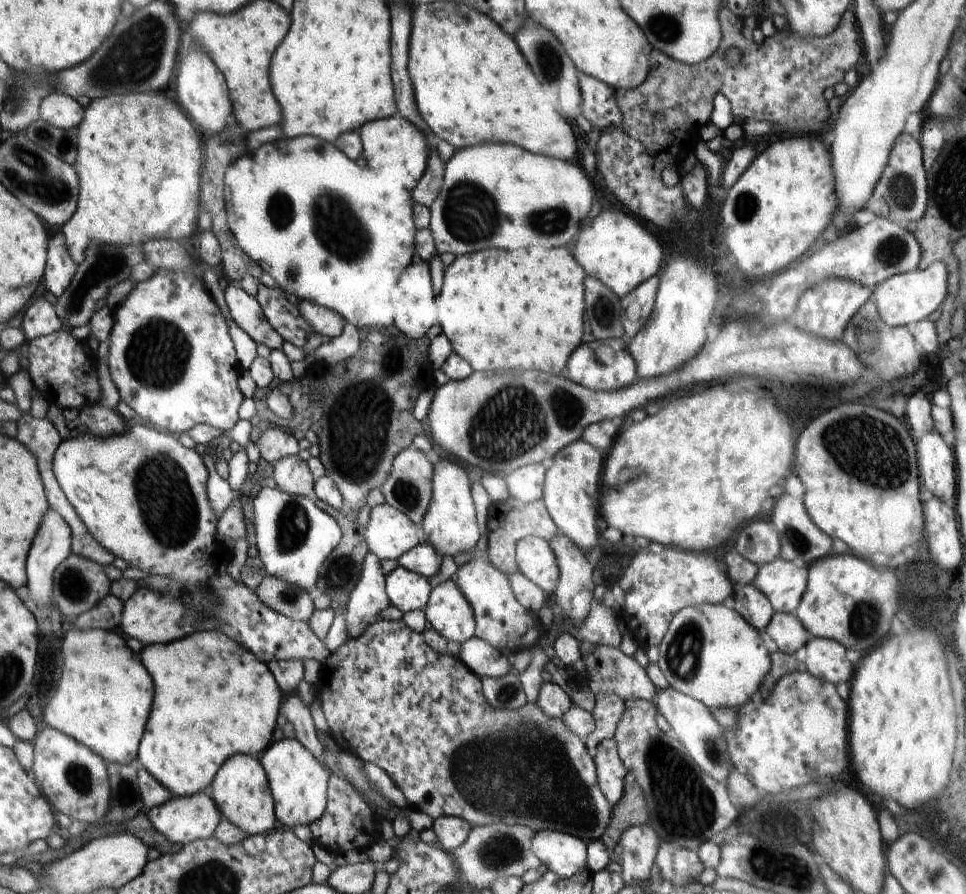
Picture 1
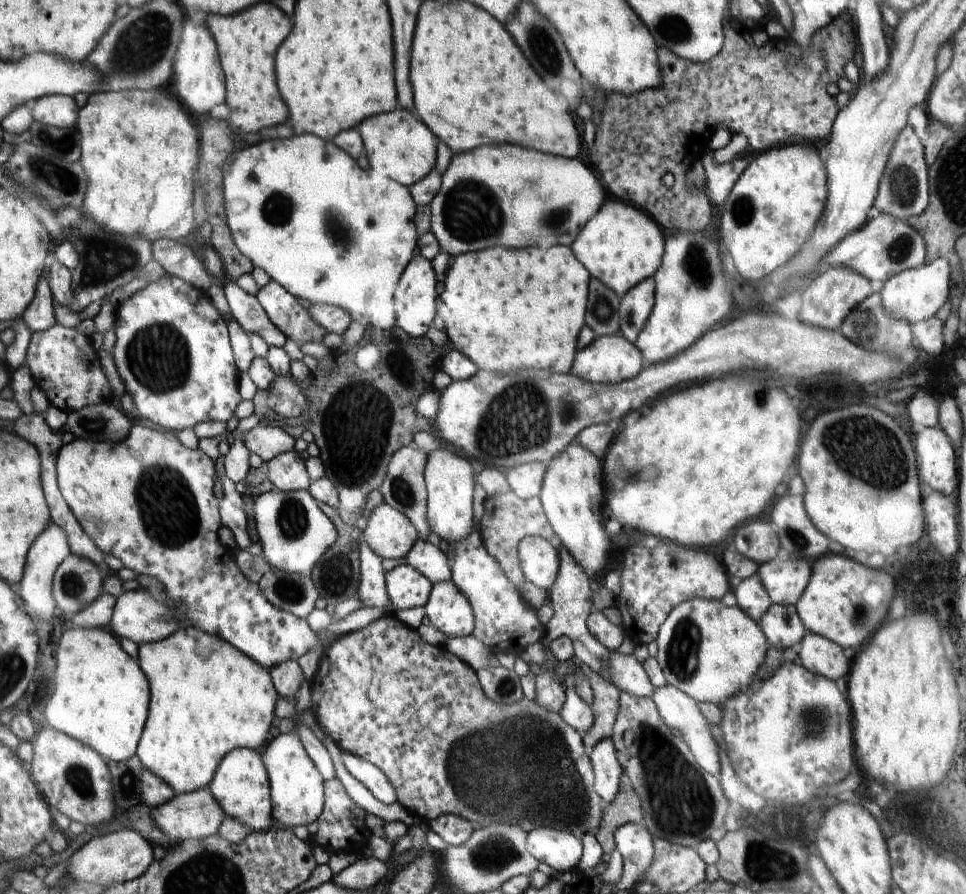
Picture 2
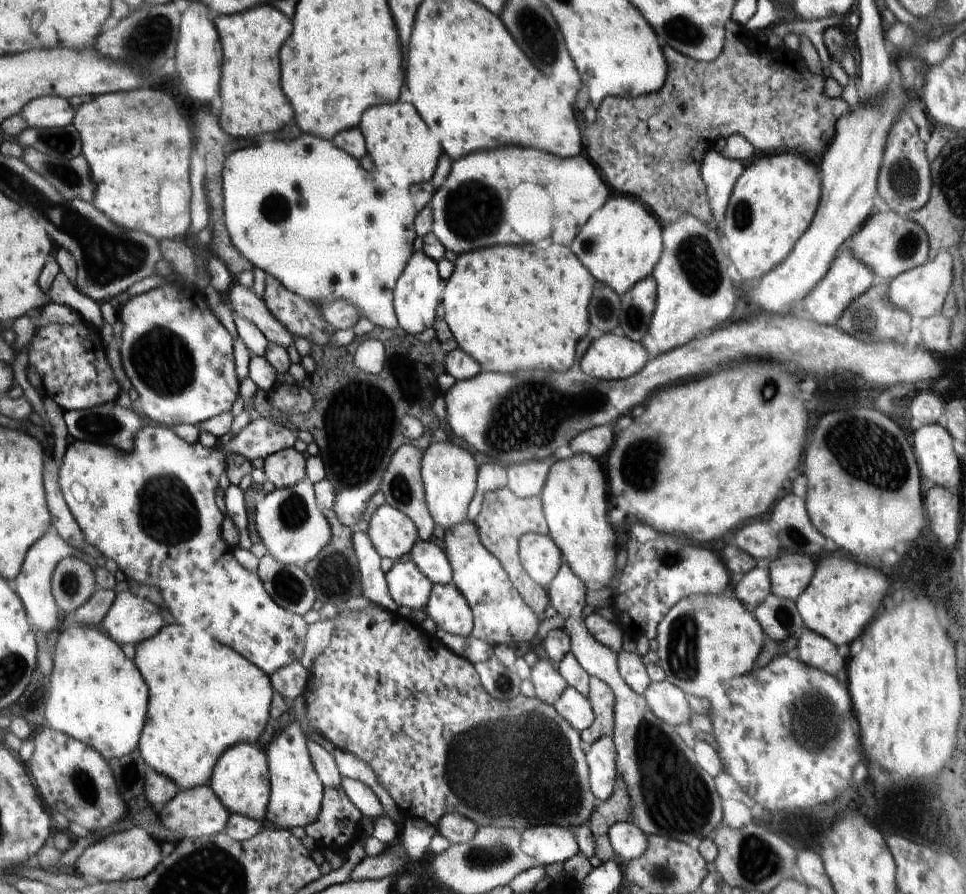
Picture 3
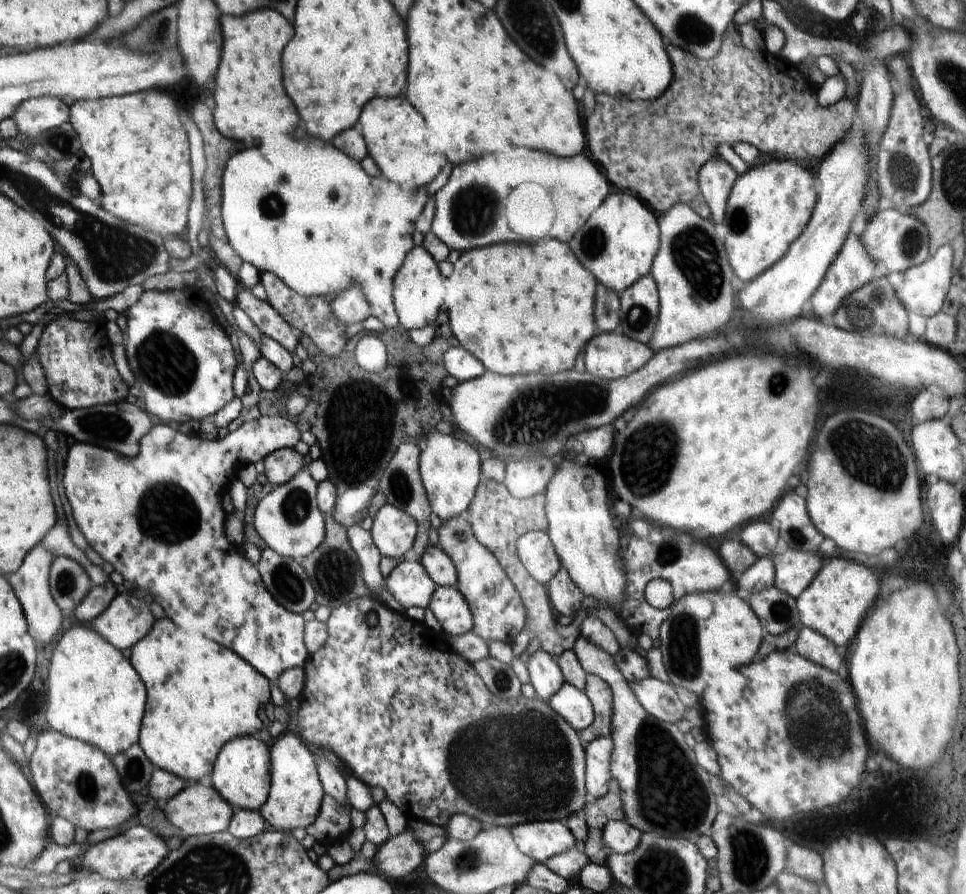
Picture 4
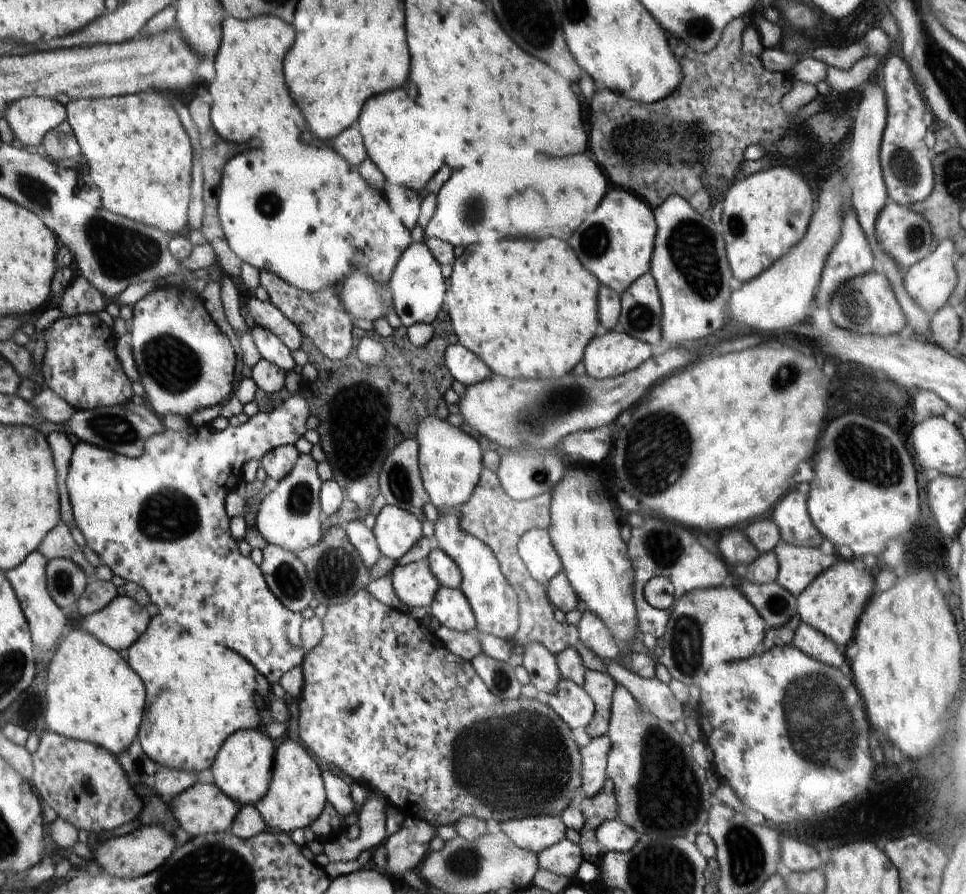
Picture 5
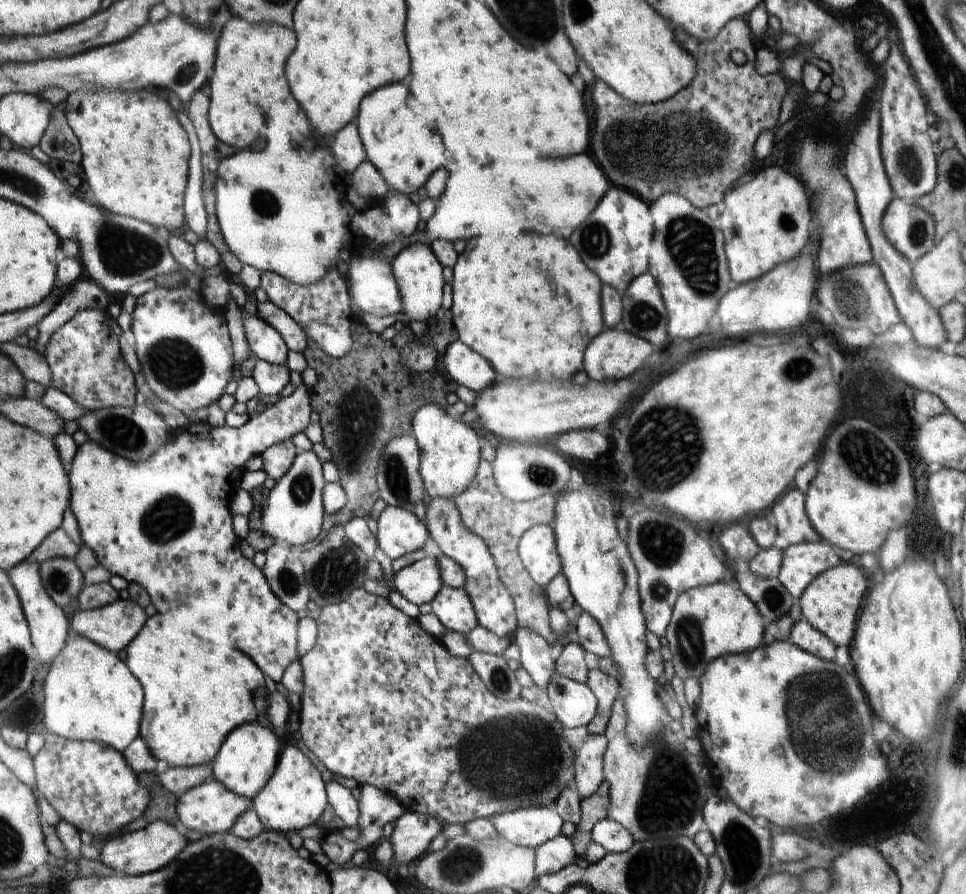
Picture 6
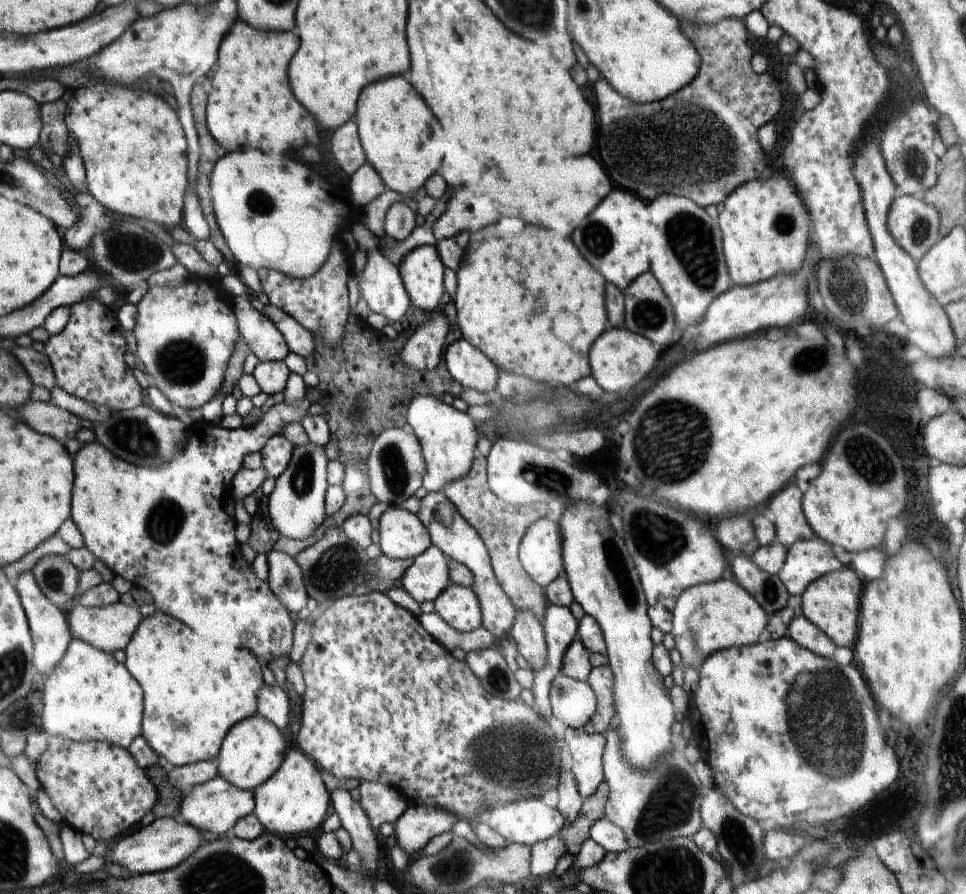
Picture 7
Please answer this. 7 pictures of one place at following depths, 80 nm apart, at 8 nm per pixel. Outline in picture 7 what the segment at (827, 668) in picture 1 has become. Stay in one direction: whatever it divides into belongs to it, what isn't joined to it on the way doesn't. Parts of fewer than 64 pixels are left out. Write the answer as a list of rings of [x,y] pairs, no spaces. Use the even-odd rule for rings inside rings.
[[[803,614],[794,618],[789,624],[789,637],[818,656],[829,659],[834,656],[836,646],[834,646],[833,640]]]

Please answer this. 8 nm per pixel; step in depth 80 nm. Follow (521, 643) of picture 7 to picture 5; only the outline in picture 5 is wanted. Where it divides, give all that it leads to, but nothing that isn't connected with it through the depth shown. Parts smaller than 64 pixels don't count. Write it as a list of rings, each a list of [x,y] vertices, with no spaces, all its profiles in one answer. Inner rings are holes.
[[[530,643],[524,647],[522,664],[529,671],[534,686],[540,694],[551,693],[562,678],[557,657],[540,643]]]

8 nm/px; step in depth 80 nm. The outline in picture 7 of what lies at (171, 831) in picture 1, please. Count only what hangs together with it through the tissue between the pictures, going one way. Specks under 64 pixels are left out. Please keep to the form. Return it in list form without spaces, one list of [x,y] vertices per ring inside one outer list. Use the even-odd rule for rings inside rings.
[[[216,775],[212,780],[191,788],[181,802],[180,812],[183,822],[194,825],[198,830],[208,830],[214,834],[230,834],[245,816],[254,814],[256,808],[255,794],[253,791],[243,791],[231,785],[224,777]]]

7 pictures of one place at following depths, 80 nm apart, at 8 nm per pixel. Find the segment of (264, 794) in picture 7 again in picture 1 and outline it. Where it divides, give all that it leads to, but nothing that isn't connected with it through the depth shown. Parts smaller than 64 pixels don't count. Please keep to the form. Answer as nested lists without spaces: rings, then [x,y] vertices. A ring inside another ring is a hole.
[[[284,737],[271,744],[259,760],[268,776],[268,786],[275,802],[275,815],[280,825],[309,825],[325,814],[330,772],[298,739]]]

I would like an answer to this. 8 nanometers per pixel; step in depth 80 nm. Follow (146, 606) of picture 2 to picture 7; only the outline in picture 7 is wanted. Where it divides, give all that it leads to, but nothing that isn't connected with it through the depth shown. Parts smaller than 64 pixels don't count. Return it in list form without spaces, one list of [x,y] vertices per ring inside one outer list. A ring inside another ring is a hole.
[[[121,600],[104,607],[86,607],[79,603],[70,611],[70,628],[74,637],[94,645],[104,652],[124,650],[132,642],[141,620],[144,618],[138,608],[139,606],[135,602],[128,605]]]

